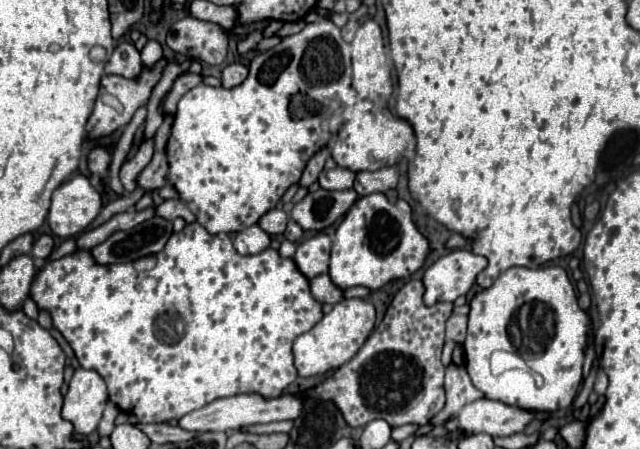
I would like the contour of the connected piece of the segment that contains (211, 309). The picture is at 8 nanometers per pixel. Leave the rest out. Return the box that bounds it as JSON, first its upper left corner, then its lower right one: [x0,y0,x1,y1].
[30,223,322,423]

